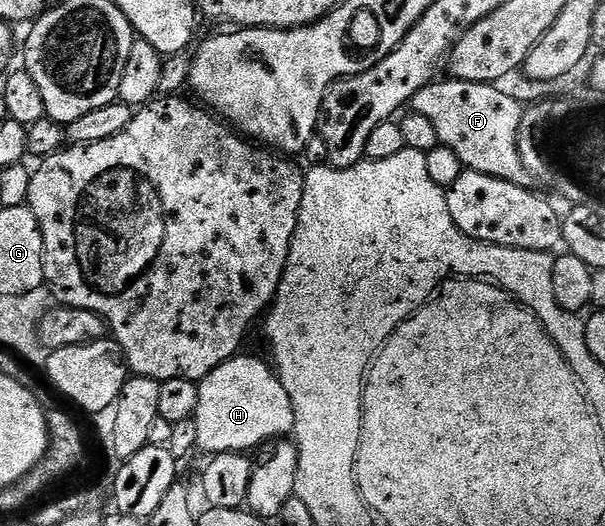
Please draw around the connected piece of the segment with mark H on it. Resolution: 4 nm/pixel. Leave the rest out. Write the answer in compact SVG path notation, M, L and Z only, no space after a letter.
M240 353L234 359L223 362L218 371L209 373L198 380L199 396L193 425L197 429L197 443L200 452L207 451L211 455L220 455L226 451L251 453L264 445L282 440L295 430L293 417L293 401L289 401L289 393L285 393L285 385L270 362L262 363L251 355Z

